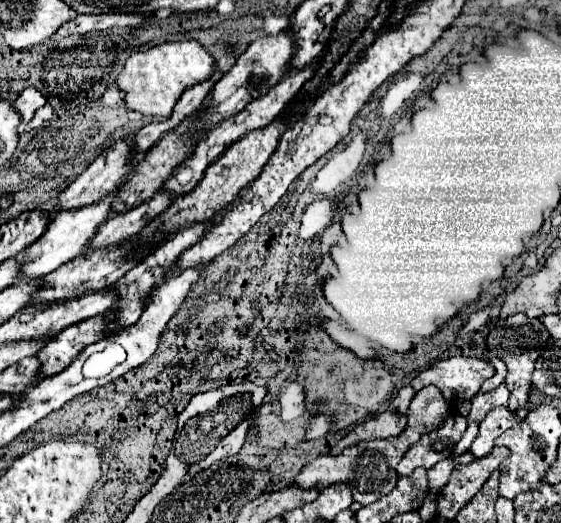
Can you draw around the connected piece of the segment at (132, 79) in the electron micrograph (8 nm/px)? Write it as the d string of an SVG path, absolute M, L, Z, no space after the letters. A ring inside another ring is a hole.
M190 39L190 41L162 43L156 45L154 49L132 53L116 83L126 93L128 109L168 119L180 95L188 87L210 79L214 75L214 69L216 69L216 59L208 55L198 41Z

